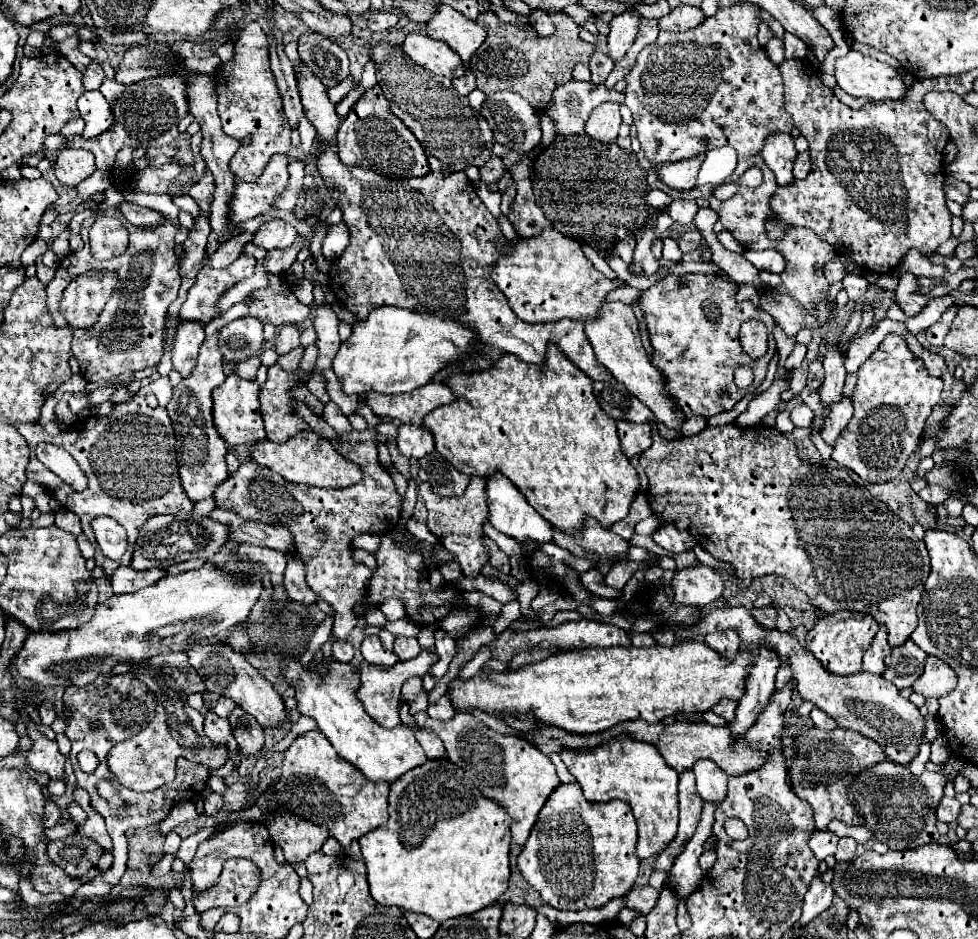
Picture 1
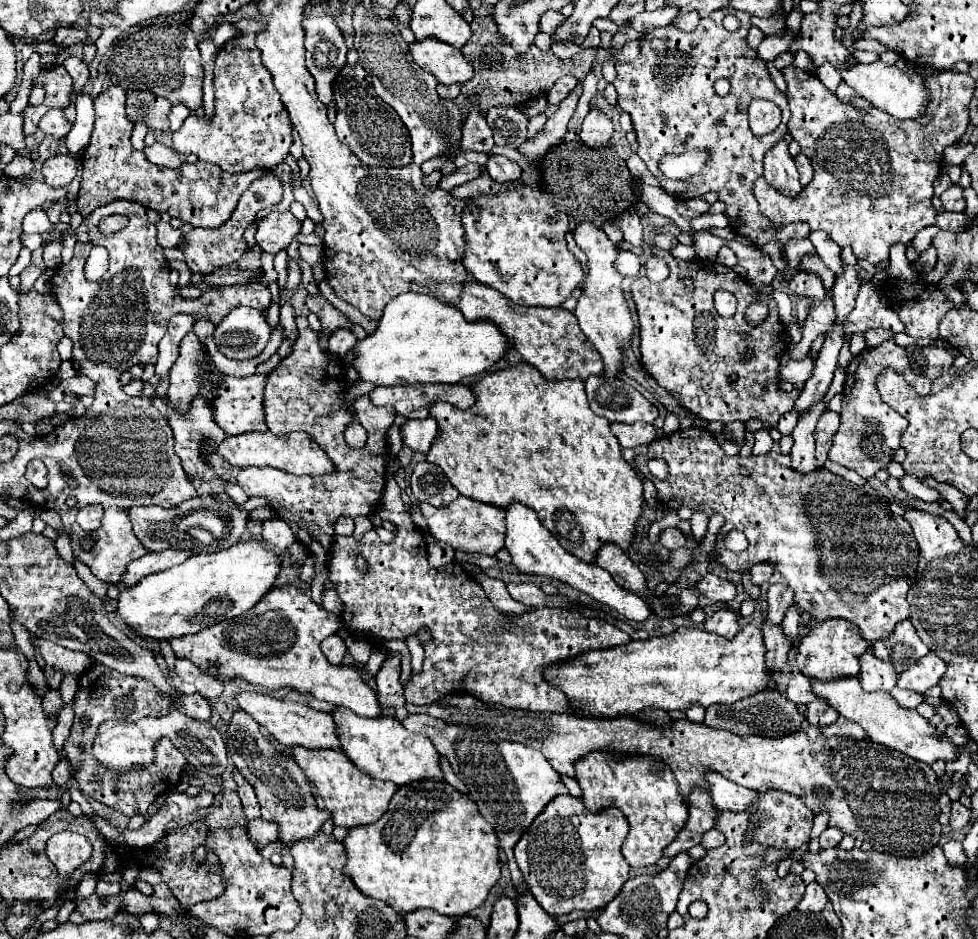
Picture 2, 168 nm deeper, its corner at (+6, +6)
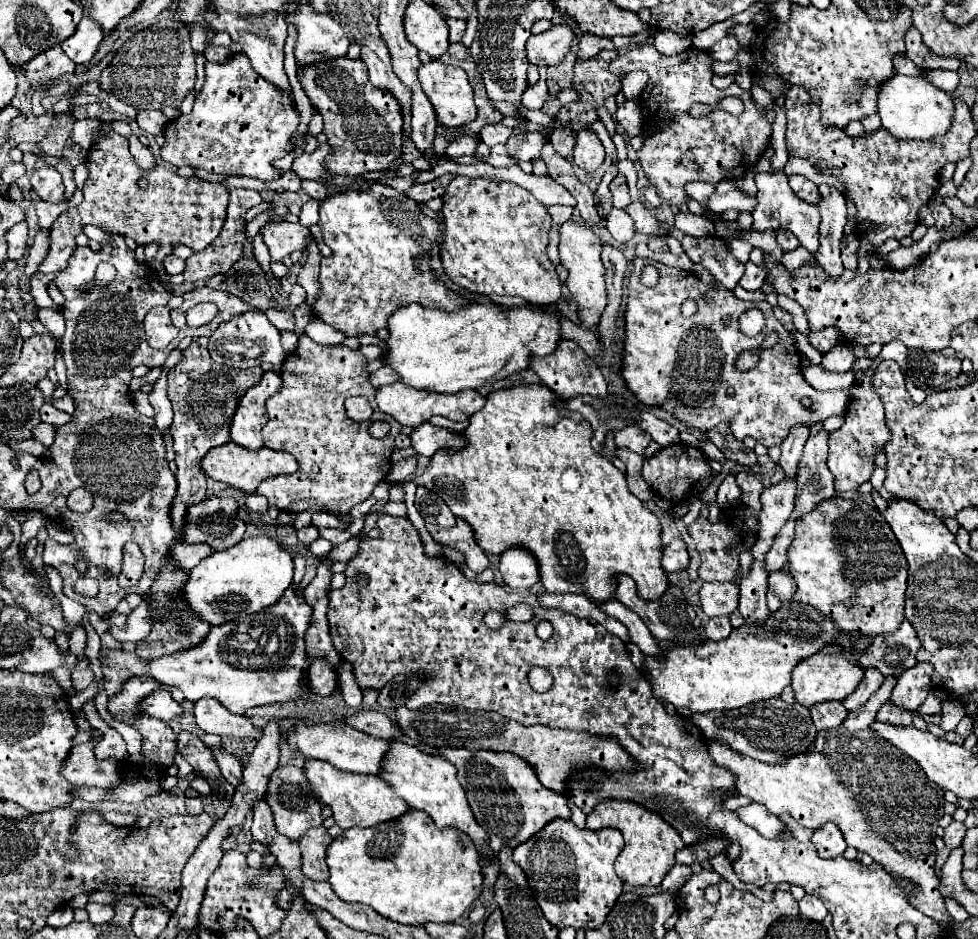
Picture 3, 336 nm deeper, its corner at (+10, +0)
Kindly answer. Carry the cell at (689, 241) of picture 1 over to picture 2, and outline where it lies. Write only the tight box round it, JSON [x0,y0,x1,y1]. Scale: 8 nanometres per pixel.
[653,232,677,250]

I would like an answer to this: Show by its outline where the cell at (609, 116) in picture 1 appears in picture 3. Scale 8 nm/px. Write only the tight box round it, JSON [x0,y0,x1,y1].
[573,128,605,172]

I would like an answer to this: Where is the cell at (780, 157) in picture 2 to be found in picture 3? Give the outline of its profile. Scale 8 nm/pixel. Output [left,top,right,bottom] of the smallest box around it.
[753,170,819,252]

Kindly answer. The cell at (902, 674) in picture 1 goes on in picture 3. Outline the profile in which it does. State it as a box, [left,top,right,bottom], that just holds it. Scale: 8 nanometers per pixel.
[859,620,919,676]

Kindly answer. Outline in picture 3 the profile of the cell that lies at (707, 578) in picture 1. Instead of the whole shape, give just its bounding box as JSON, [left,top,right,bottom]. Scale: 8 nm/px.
[699,582,739,618]

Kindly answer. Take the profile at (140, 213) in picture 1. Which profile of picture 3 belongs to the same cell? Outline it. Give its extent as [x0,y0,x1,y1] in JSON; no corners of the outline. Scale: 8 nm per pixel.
[163,254,185,274]

